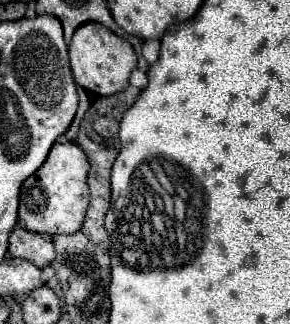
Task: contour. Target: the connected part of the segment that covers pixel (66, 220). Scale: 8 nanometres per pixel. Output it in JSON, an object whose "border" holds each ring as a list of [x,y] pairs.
{"border":[[[55,142],[45,164],[35,172],[33,178],[23,182],[19,197],[19,226],[39,234],[73,234],[81,228],[87,202],[87,156],[75,142]]]}

